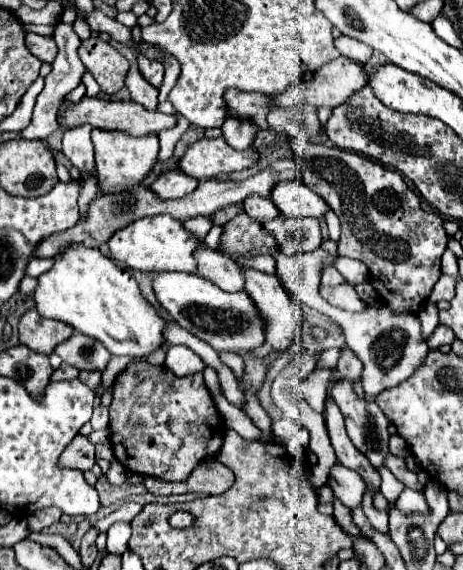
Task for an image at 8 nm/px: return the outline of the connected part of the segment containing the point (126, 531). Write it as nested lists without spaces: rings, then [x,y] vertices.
[[[114,524],[110,530],[108,530],[108,536],[110,536],[110,546],[108,550],[112,554],[122,554],[126,548],[128,548],[128,538],[130,538],[130,524]]]

